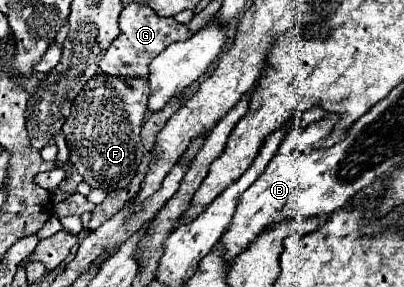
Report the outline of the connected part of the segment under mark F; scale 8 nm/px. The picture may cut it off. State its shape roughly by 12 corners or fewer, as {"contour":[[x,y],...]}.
{"contour":[[95,74],[63,124],[91,188],[143,160],[145,78]]}

